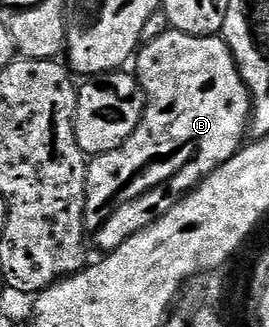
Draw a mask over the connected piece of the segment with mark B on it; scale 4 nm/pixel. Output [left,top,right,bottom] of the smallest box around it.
[84,29,252,253]

